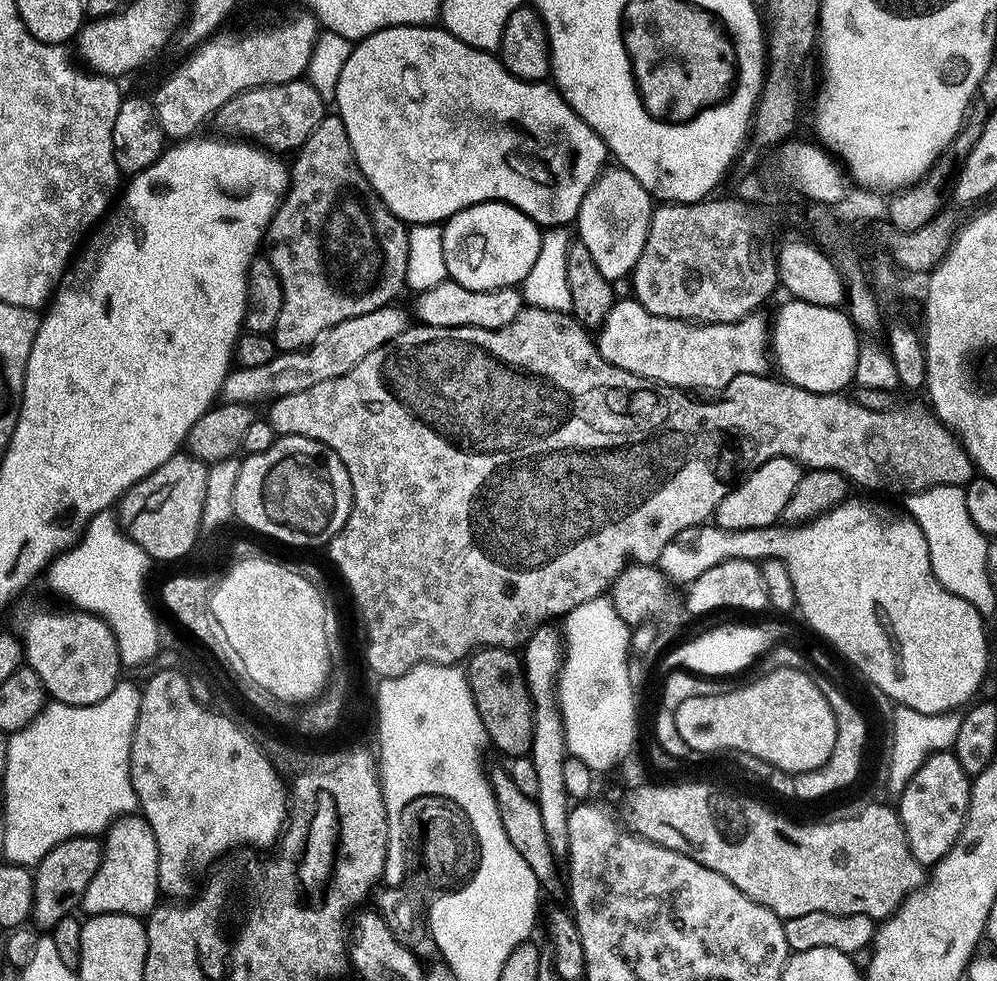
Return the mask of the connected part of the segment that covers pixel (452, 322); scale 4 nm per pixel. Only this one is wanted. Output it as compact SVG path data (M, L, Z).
M451 278L424 292L415 293L414 299L416 316L420 319L417 321L430 328L501 328L510 326L510 322L514 322L514 318L518 318L518 314L526 307L519 287L479 292L470 290Z

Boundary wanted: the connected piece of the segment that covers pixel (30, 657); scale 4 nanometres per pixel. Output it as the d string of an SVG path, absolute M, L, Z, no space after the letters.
M48 612L30 617L22 631L23 659L42 678L44 691L53 701L90 706L105 700L114 686L121 683L122 665L112 629L91 614L77 617L77 625L68 620L52 620Z

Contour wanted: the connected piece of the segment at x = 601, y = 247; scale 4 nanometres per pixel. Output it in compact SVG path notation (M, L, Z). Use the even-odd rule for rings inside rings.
M619 166L604 169L587 191L574 221L578 226L576 234L593 256L603 277L618 282L632 272L645 246L653 207L654 198L629 171Z

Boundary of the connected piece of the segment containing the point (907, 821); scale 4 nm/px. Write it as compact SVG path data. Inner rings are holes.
M951 750L926 758L910 782L904 785L898 796L900 821L910 850L920 864L934 866L954 846L968 813L971 789L970 778L962 766L958 766L956 754Z

